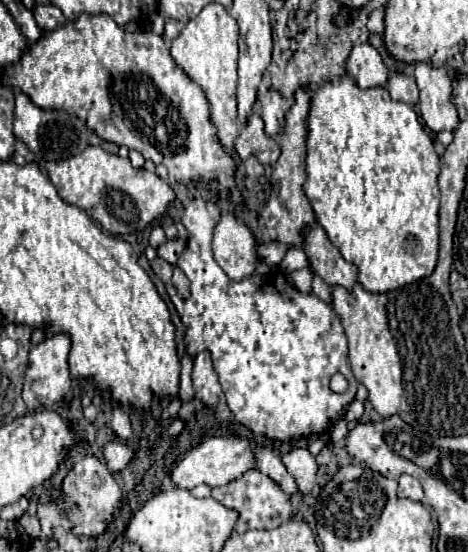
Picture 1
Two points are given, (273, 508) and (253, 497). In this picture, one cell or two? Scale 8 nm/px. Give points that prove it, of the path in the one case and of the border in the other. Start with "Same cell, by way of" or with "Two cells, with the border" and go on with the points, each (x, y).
Same cell, by way of (267, 511)

